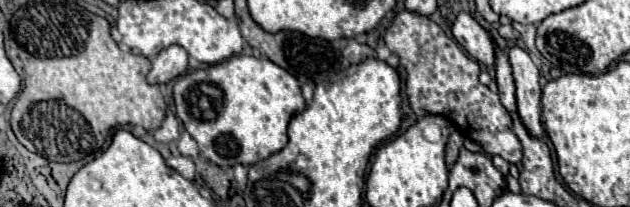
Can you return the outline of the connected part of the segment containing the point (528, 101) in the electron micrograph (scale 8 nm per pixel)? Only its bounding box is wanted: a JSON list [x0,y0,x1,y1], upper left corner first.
[509,47,543,139]

